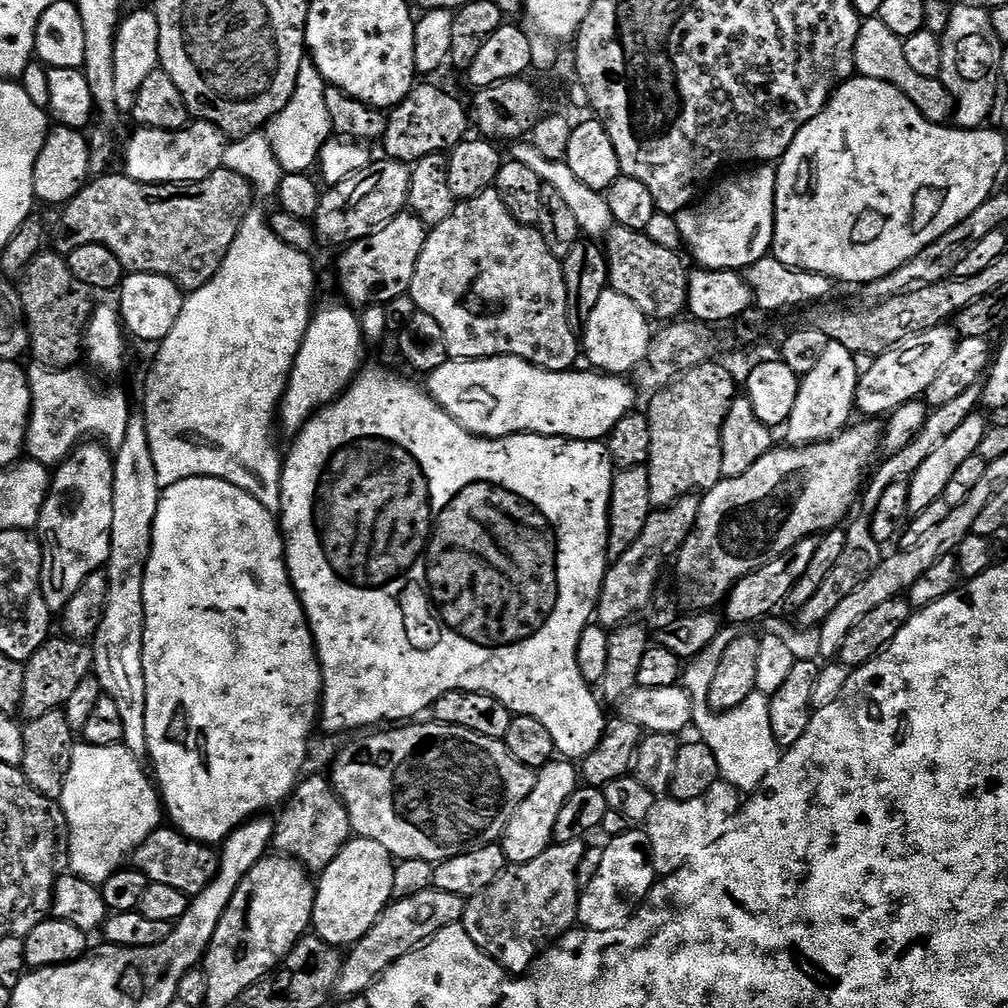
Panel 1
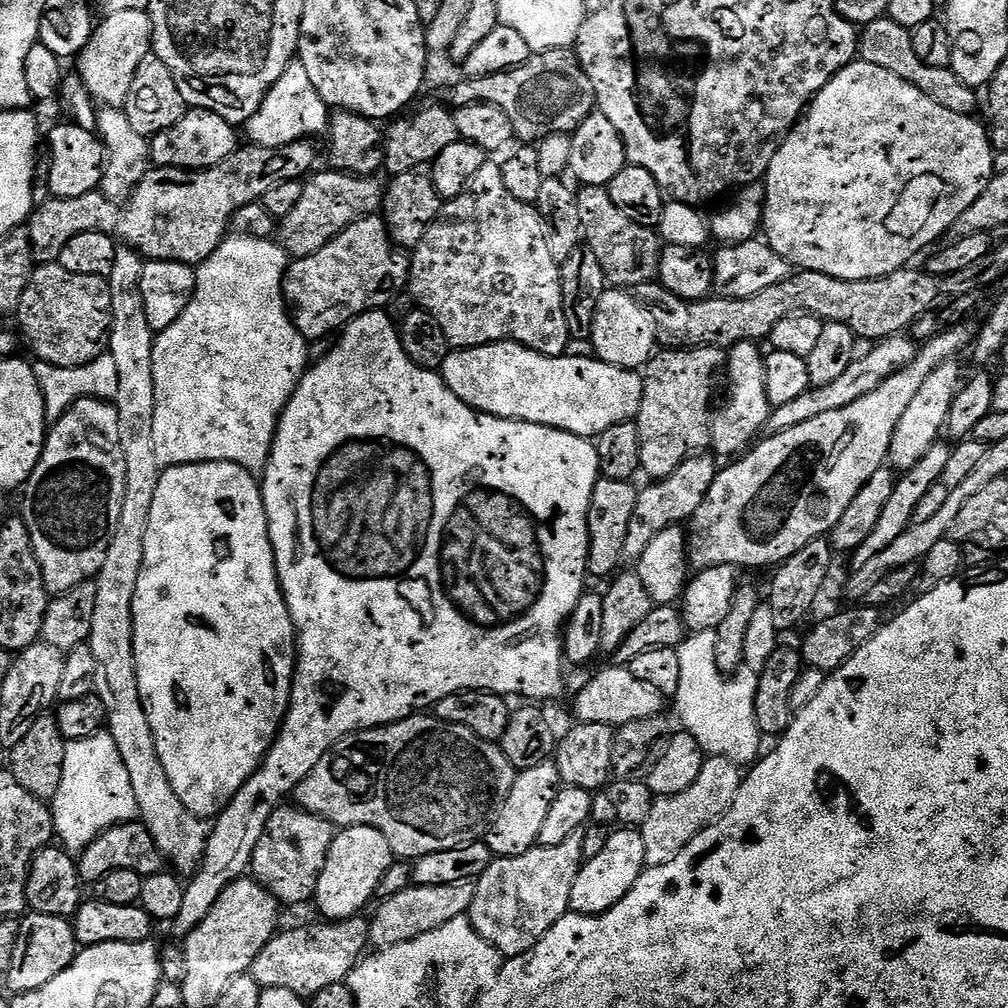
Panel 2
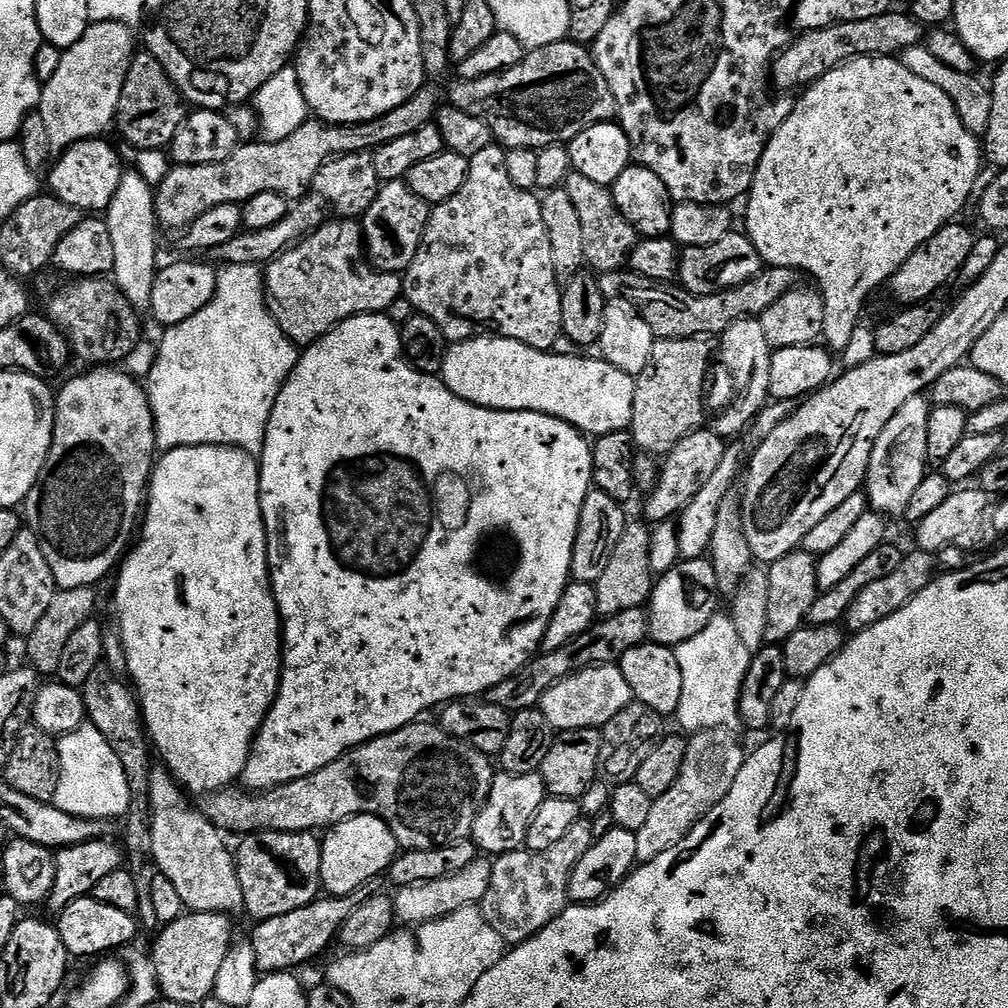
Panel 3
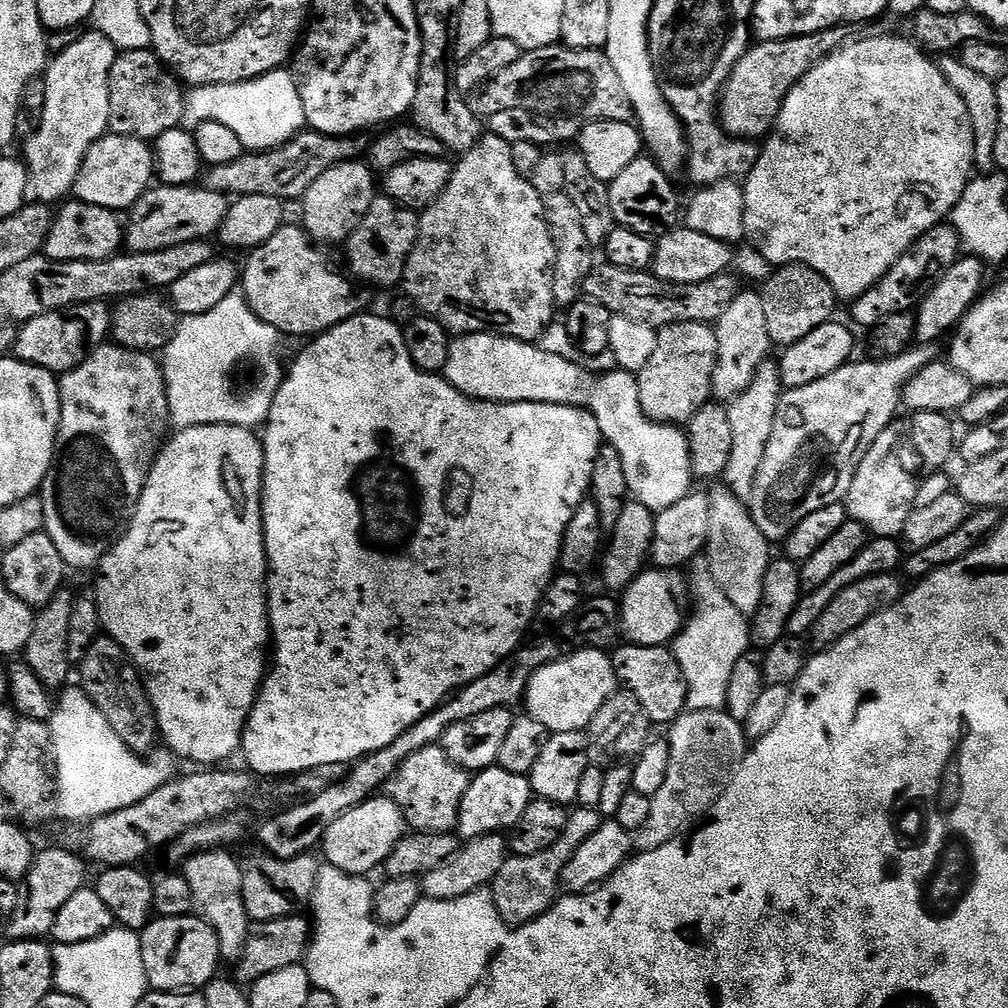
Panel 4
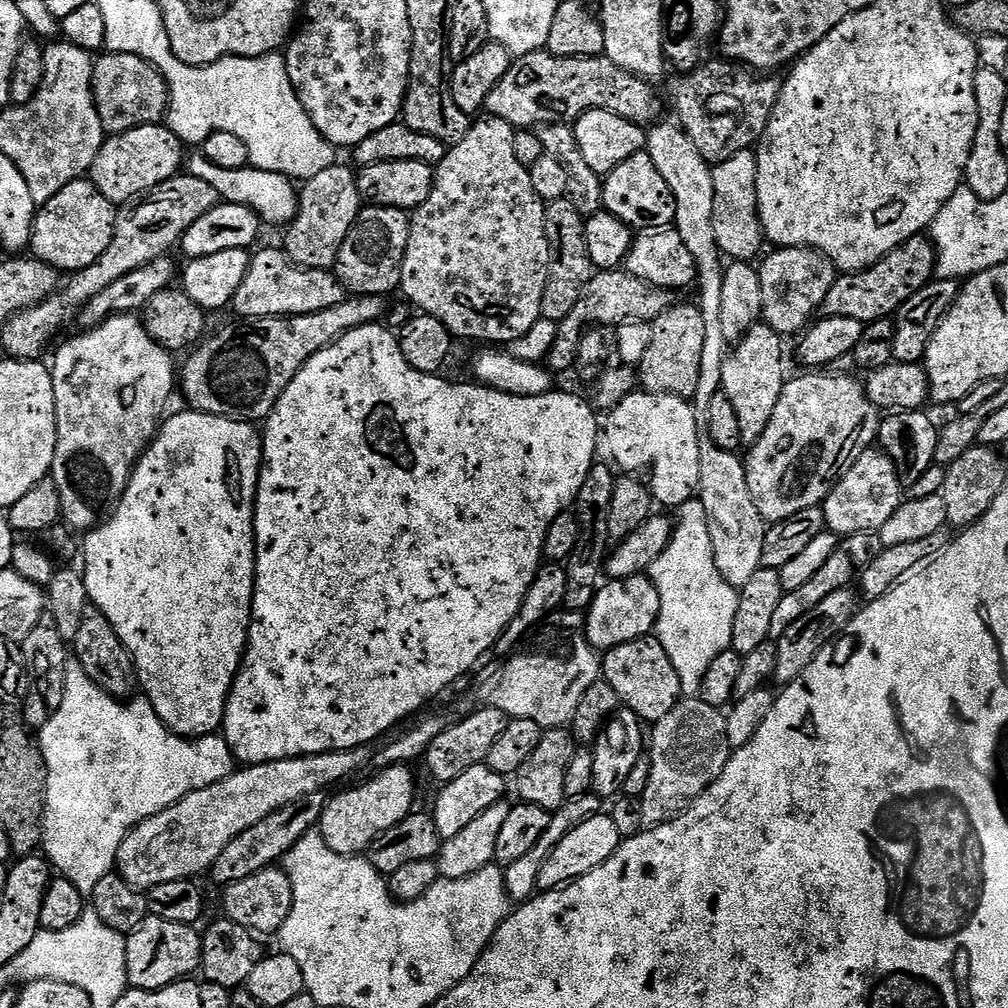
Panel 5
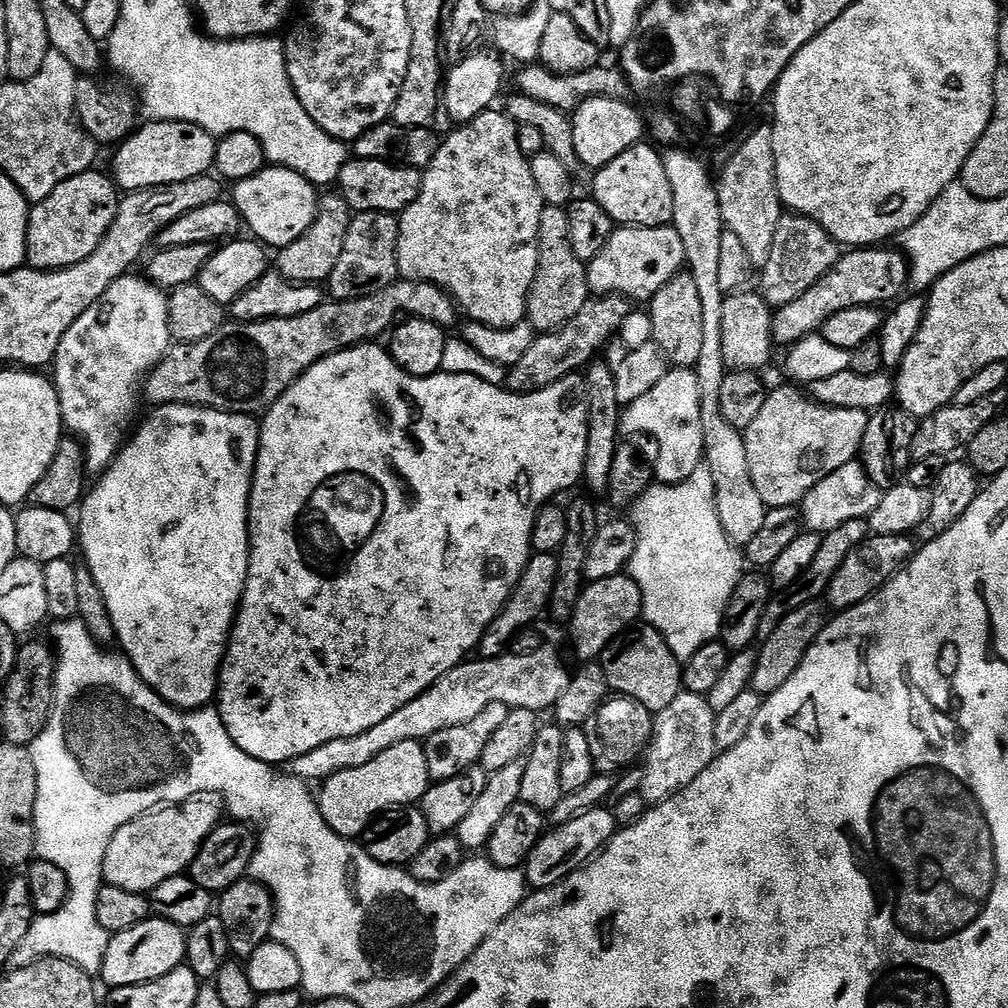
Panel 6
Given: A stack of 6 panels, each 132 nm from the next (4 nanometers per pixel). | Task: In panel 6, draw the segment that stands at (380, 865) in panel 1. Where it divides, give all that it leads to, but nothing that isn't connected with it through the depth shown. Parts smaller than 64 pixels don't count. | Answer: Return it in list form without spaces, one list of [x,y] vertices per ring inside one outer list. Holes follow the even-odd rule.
[[[419,740],[398,742],[398,746],[382,750],[374,762],[366,762],[366,766],[354,766],[354,770],[342,770],[323,781],[319,785],[320,792],[318,788],[320,813],[322,818],[326,818],[330,830],[340,836],[360,838],[376,817],[393,808],[419,805],[431,783],[433,781],[426,770],[423,743]]]

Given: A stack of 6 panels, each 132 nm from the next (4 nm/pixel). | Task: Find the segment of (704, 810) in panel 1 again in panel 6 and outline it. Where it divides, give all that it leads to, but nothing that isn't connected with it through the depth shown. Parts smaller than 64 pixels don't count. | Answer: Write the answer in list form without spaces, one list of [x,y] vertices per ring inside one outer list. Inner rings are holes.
[[[681,690],[678,698],[666,706],[666,710],[655,713],[652,726],[652,741],[642,760],[642,782],[639,793],[645,805],[655,806],[671,796],[676,796],[683,788],[690,786],[702,770],[716,761],[718,755],[714,742],[716,714],[710,710],[705,697]]]

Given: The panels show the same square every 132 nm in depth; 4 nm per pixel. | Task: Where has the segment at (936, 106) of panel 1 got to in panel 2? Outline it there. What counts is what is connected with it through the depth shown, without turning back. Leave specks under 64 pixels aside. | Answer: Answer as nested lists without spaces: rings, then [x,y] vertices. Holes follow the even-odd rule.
[[[890,19],[875,20],[867,25],[858,36],[858,56],[863,63],[880,66],[890,74],[896,74],[910,84],[916,86],[922,94],[926,94],[938,104],[954,114],[972,116],[976,108],[977,93],[966,87],[952,72],[951,68],[934,68],[926,66],[918,54],[914,54],[909,29],[898,26],[898,22]]]

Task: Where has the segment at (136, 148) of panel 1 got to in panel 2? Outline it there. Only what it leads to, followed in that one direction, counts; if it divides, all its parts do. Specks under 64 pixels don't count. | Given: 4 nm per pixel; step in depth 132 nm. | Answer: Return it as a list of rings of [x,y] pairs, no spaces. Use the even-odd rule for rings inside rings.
[[[193,108],[185,111],[175,126],[151,137],[150,160],[157,168],[183,168],[185,172],[203,172],[218,166],[238,147],[237,129],[226,118],[218,118],[210,110]]]

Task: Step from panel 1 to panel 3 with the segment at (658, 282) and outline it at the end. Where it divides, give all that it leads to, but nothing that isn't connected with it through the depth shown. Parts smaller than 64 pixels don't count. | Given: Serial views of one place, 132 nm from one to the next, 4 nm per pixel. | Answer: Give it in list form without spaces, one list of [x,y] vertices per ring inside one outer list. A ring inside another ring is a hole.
[[[578,171],[568,173],[566,190],[570,194],[570,202],[574,202],[574,210],[578,210],[578,219],[582,222],[582,250],[584,263],[593,273],[619,272],[628,263],[632,251],[638,243],[638,233],[626,218],[616,209],[611,191],[598,182],[590,182]]]

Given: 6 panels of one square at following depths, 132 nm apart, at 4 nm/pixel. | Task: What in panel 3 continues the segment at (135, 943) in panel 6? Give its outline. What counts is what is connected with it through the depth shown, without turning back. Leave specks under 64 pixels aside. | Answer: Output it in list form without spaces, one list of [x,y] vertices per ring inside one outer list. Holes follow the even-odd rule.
[[[188,912],[159,929],[160,937],[150,955],[163,999],[200,1006],[213,995],[218,969],[226,962],[226,954],[234,943],[228,920],[231,919],[222,912]]]

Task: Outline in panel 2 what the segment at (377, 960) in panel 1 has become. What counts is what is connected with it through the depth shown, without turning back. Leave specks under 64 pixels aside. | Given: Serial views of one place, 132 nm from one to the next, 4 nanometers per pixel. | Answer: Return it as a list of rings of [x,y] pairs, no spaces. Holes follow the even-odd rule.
[[[475,883],[450,886],[409,886],[398,894],[381,899],[380,909],[370,916],[370,944],[373,949],[389,948],[402,942],[410,942],[438,926],[446,926],[454,918],[467,914],[470,902],[474,902]]]

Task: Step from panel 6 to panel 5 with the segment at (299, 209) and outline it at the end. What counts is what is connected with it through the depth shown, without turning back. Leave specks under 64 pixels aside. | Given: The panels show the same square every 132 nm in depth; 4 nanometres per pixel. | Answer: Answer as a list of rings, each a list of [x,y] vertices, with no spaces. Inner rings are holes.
[[[203,154],[189,155],[186,160],[187,175],[202,178],[202,182],[210,182],[214,190],[218,190],[221,201],[226,204],[241,204],[259,214],[265,225],[292,223],[298,210],[298,188],[293,181],[282,174],[274,174],[270,170],[258,170],[251,166],[238,170],[222,170],[222,166],[214,166]]]

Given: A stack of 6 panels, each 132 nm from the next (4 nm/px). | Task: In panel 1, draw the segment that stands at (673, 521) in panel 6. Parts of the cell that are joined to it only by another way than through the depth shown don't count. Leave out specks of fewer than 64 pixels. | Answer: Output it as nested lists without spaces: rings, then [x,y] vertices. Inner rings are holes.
[[[721,630],[695,658],[683,669],[682,686],[688,691],[692,700],[692,724],[700,731],[699,739],[714,754],[718,762],[720,780],[725,784],[734,786],[741,794],[751,794],[759,788],[763,780],[778,766],[782,749],[774,738],[774,730],[770,730],[770,706],[769,697],[761,692],[755,691],[729,712],[713,712],[708,707],[708,691],[710,682],[714,682],[714,670],[718,670],[718,662],[730,646],[733,633],[728,630]],[[689,667],[689,668],[688,668]]]

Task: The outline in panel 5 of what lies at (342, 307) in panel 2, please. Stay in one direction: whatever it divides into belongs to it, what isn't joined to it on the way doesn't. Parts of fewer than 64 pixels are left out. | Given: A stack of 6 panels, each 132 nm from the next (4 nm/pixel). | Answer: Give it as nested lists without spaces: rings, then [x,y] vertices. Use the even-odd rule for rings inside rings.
[[[283,247],[264,248],[261,252],[251,253],[252,261],[246,270],[246,278],[242,278],[242,286],[238,286],[238,294],[234,294],[231,307],[236,308],[240,318],[261,320],[267,316],[301,316],[302,314],[318,314],[318,310],[330,310],[330,306],[338,306],[338,302],[346,299],[346,289],[336,277],[335,271],[326,268],[303,268],[295,264],[284,252]]]

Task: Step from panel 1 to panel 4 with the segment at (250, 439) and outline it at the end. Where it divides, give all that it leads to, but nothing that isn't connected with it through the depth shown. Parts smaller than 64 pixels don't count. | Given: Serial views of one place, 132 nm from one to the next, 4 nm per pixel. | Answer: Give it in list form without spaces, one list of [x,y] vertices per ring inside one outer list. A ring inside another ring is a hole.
[[[240,290],[226,294],[226,298],[222,298],[222,302],[214,306],[214,310],[206,310],[206,314],[183,317],[177,323],[170,342],[162,350],[169,421],[177,429],[211,424],[259,429],[267,421],[274,398],[286,375],[285,365],[280,365],[280,340],[282,341],[281,333],[252,313]],[[239,364],[252,364],[256,371],[256,381],[249,388],[236,388],[235,382],[231,380],[232,371]]]

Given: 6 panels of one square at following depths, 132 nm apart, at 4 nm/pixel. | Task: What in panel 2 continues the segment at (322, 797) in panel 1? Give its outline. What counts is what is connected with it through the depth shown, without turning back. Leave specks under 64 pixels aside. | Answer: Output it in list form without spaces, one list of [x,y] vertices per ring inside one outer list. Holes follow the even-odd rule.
[[[295,806],[277,808],[254,850],[251,879],[281,905],[311,901],[316,895],[318,878],[324,869],[333,835],[334,826],[329,820],[323,820],[322,817]]]

